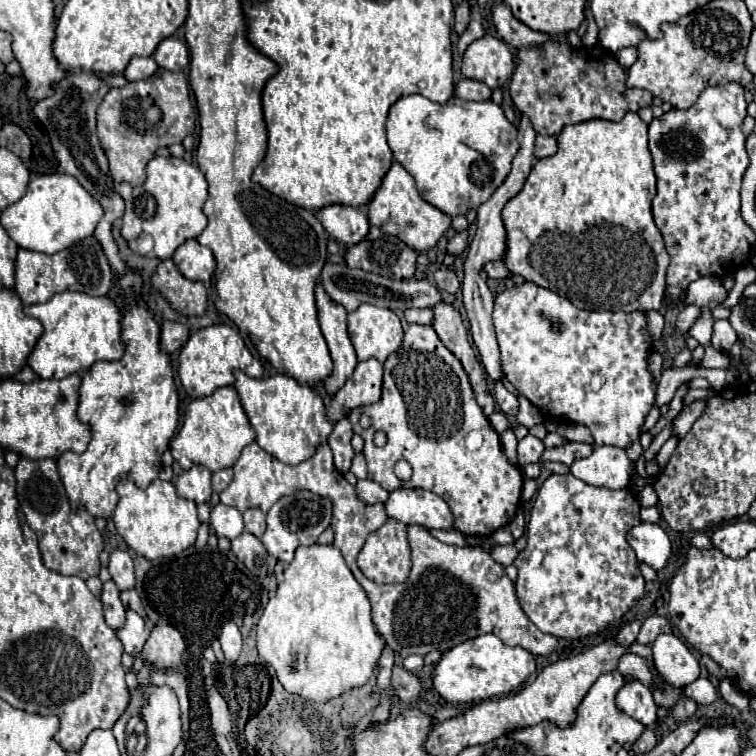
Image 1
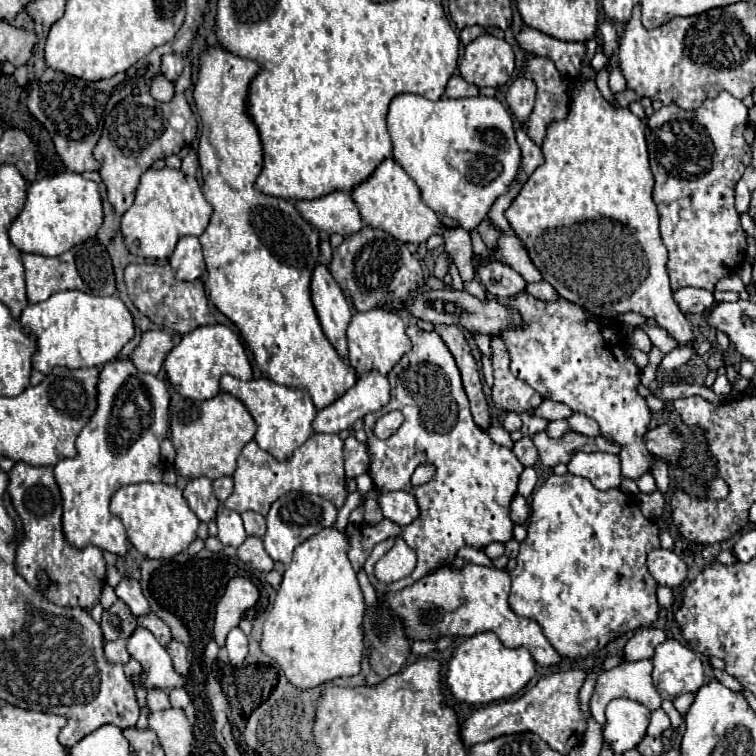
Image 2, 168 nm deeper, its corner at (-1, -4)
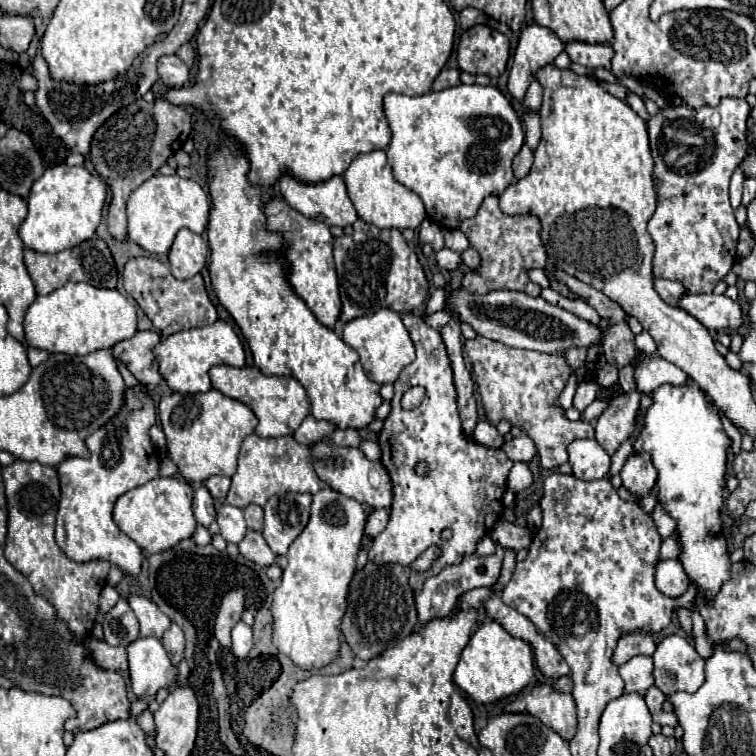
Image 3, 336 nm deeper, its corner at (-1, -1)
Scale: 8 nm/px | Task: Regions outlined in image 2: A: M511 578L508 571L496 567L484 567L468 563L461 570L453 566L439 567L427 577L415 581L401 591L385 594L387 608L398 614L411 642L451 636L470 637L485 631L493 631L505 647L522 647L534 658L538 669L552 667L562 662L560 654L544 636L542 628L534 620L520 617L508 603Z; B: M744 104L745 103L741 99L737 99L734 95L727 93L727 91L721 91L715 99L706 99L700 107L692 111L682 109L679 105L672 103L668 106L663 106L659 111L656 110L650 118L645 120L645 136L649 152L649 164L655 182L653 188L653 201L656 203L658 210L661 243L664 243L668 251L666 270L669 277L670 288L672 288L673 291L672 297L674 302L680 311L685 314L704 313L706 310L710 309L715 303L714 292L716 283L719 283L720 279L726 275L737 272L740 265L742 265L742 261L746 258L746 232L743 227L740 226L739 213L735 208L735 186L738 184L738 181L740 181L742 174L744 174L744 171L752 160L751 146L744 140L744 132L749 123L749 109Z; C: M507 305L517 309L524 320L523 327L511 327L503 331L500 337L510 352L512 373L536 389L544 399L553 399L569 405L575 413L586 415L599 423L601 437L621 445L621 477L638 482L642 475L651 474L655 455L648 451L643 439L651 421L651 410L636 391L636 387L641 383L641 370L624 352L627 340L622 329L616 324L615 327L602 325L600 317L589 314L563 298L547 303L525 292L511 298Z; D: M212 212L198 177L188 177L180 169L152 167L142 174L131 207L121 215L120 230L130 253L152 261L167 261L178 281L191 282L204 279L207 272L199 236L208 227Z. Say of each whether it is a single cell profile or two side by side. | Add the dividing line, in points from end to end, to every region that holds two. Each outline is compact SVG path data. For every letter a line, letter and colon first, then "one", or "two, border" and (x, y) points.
A: one
B: two, border (673, 291), (681, 286), (694, 286), (707, 289), (713, 293)
C: one
D: two, border (198, 237), (194, 235), (183, 236), (175, 244), (167, 261)

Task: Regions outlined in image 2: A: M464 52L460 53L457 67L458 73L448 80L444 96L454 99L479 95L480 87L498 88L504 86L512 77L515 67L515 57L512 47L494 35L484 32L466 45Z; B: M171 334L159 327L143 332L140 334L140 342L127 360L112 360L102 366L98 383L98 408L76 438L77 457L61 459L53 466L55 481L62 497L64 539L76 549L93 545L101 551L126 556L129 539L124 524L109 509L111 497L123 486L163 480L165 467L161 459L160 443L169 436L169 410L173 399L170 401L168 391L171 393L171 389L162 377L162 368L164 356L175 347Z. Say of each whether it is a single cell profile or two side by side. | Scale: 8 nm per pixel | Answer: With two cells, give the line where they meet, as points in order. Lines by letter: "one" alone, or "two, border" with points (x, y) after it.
A: two, border (457, 73), (468, 81), (479, 87)
B: two, border (129, 357), (131, 362), (140, 371), (161, 375)

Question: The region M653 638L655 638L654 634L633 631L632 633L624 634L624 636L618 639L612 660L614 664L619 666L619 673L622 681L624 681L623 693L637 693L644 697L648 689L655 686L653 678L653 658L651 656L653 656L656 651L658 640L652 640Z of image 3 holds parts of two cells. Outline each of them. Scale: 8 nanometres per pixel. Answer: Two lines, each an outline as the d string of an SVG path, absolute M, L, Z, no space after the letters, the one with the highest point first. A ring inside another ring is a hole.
M633 631L624 634L618 639L616 648L612 655L614 664L621 666L631 660L633 656L653 656L657 648L658 640L654 634L643 633L642 631Z
M633 656L631 660L619 666L619 673L624 681L623 693L637 693L644 697L648 689L655 686L651 656Z

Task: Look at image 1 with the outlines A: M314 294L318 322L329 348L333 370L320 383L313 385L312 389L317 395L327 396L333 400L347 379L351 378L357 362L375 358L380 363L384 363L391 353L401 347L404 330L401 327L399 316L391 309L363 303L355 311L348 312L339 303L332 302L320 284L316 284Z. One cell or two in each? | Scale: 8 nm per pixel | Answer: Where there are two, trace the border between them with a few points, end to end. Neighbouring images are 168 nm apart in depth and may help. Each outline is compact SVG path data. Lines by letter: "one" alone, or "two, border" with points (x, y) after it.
A: two, border (348, 312), (346, 316), (347, 332), (358, 361)

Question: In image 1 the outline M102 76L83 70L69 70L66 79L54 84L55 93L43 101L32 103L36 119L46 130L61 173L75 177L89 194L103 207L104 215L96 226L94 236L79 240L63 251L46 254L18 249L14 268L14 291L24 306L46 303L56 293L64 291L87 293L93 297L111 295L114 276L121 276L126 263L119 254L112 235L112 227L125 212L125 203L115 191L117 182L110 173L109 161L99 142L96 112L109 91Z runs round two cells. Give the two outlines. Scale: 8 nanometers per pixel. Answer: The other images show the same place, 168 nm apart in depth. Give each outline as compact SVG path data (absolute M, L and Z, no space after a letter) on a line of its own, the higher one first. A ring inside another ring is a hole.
M69 70L66 79L61 79L59 83L54 84L54 95L50 95L43 101L32 103L32 109L36 119L44 126L49 136L59 171L75 177L79 184L103 207L104 215L96 226L94 236L101 243L112 272L116 276L121 276L126 270L126 263L115 244L112 227L123 218L126 205L121 195L115 191L117 182L111 176L109 161L99 142L96 126L97 109L109 88L102 76L83 70Z
M95 236L79 240L63 251L46 254L29 251L29 249L18 249L14 268L14 291L21 299L24 306L46 303L56 293L64 291L87 293L93 297L111 295L113 288L114 272L111 267L101 243Z

